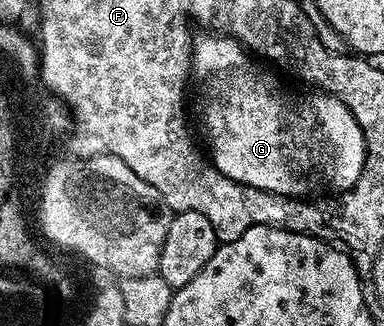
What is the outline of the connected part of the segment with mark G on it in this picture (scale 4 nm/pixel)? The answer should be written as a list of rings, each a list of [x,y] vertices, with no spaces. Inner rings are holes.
[[[202,34],[192,44],[192,76],[202,83],[206,95],[206,136],[210,139],[208,156],[214,168],[238,184],[259,188],[281,196],[301,197],[310,184],[323,184],[326,188],[345,190],[354,187],[366,161],[364,134],[356,118],[335,96],[314,90],[302,100],[306,112],[286,112],[286,92],[273,76],[243,45],[230,36]]]

